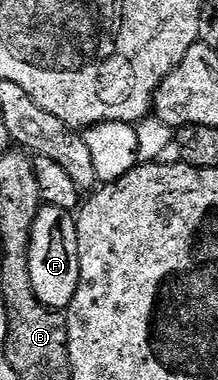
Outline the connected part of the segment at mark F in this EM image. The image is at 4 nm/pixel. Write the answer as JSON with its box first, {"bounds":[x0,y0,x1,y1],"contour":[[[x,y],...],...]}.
{"bounds":[30,207,79,310],"contour":[[[41,207],[32,227],[32,241],[30,242],[30,282],[34,286],[34,294],[38,294],[38,302],[42,302],[47,308],[66,310],[72,304],[74,294],[78,290],[79,281],[76,216],[72,212],[67,212],[61,208]]]}

